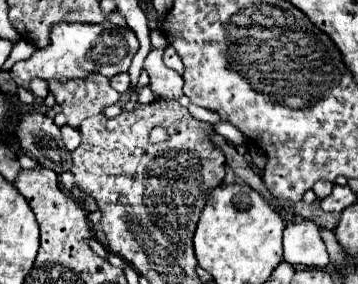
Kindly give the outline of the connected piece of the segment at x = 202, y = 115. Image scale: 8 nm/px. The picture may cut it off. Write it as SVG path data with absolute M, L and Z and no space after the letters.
M190 103L188 110L192 114L192 116L194 116L194 118L202 122L206 122L212 125L216 124L216 122L220 122L219 115L209 109Z

